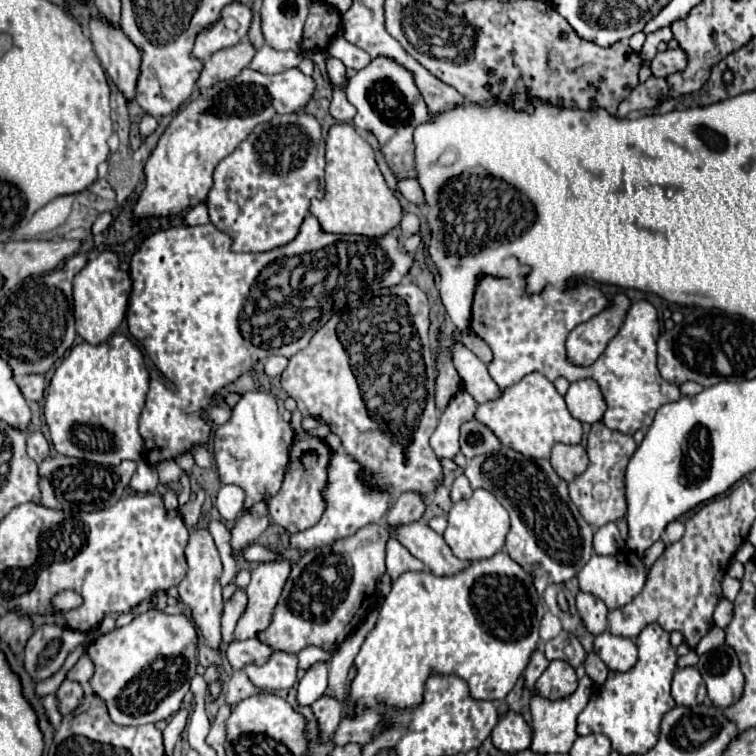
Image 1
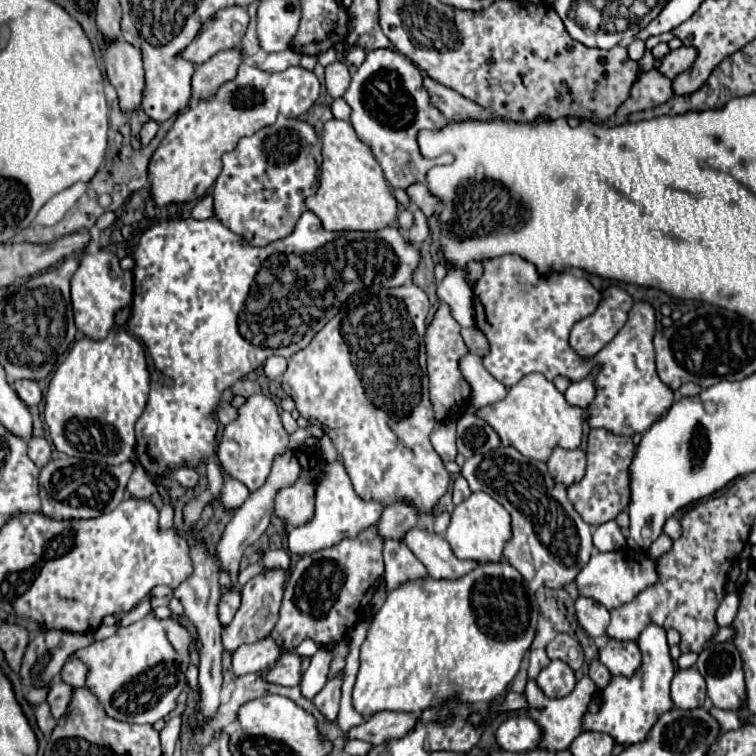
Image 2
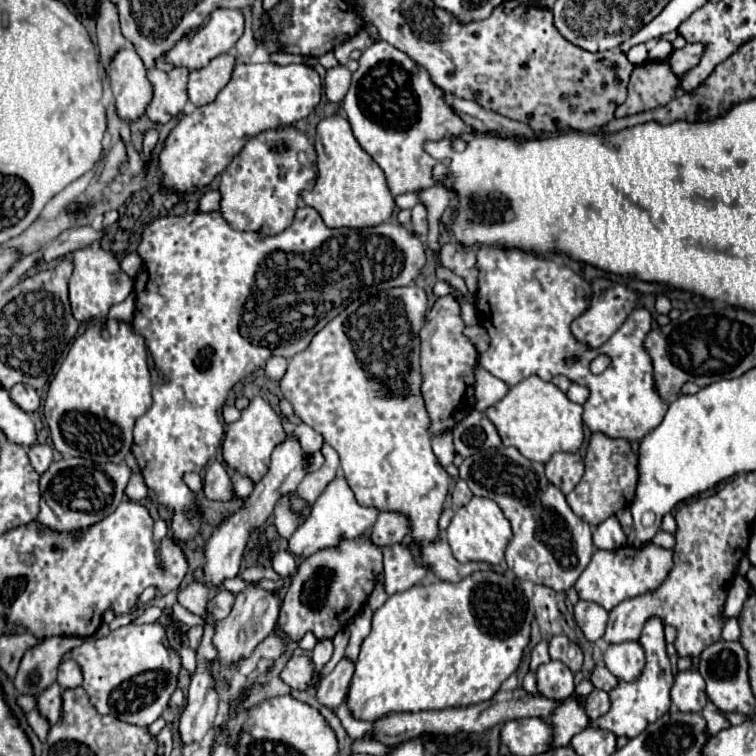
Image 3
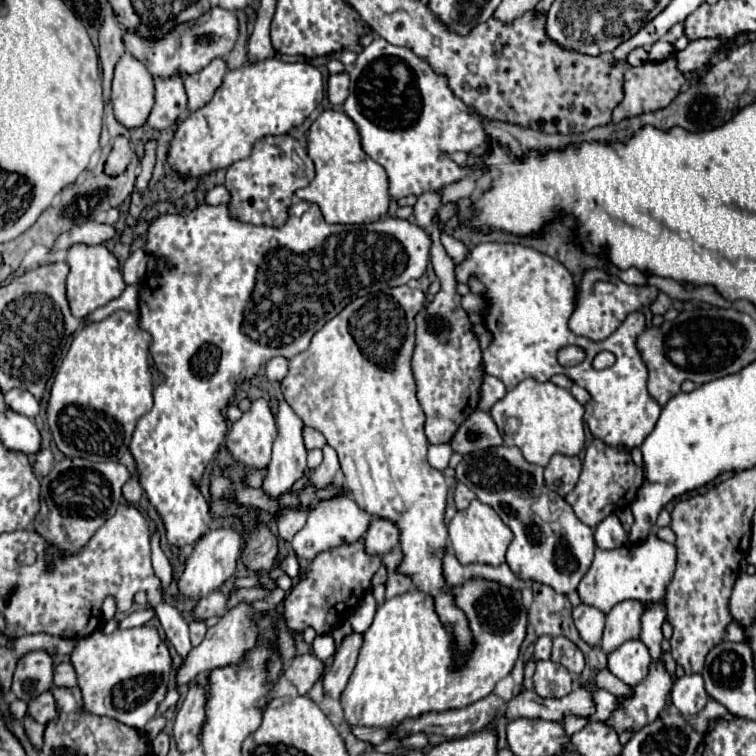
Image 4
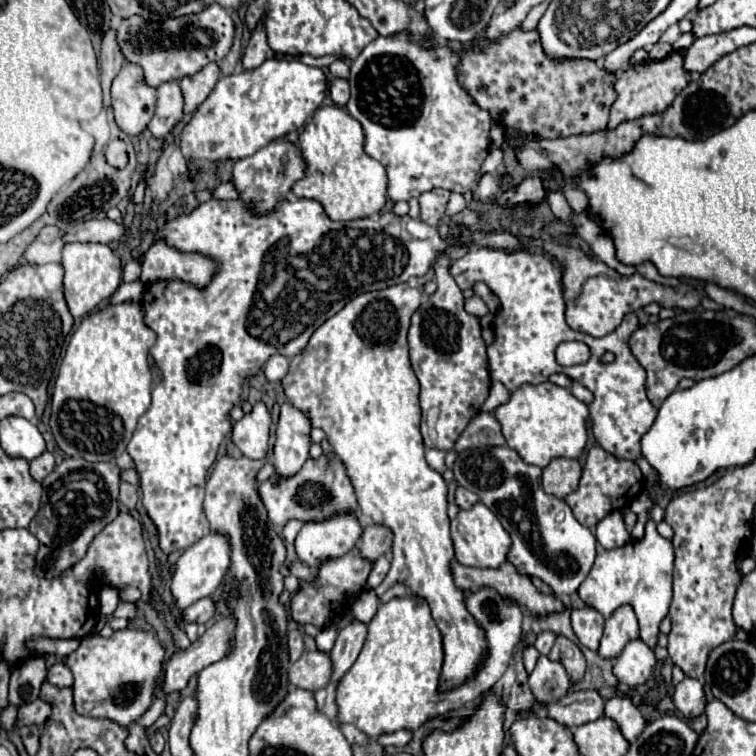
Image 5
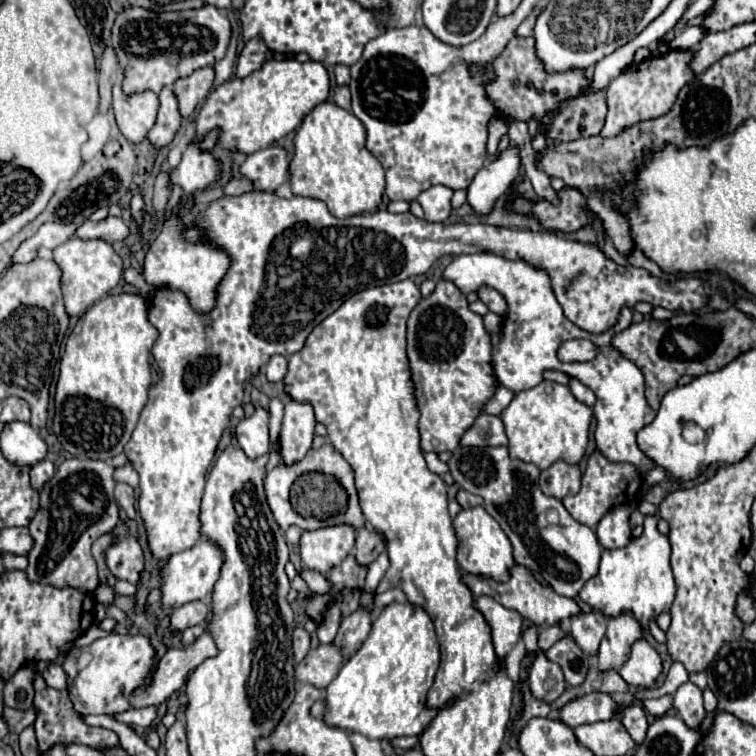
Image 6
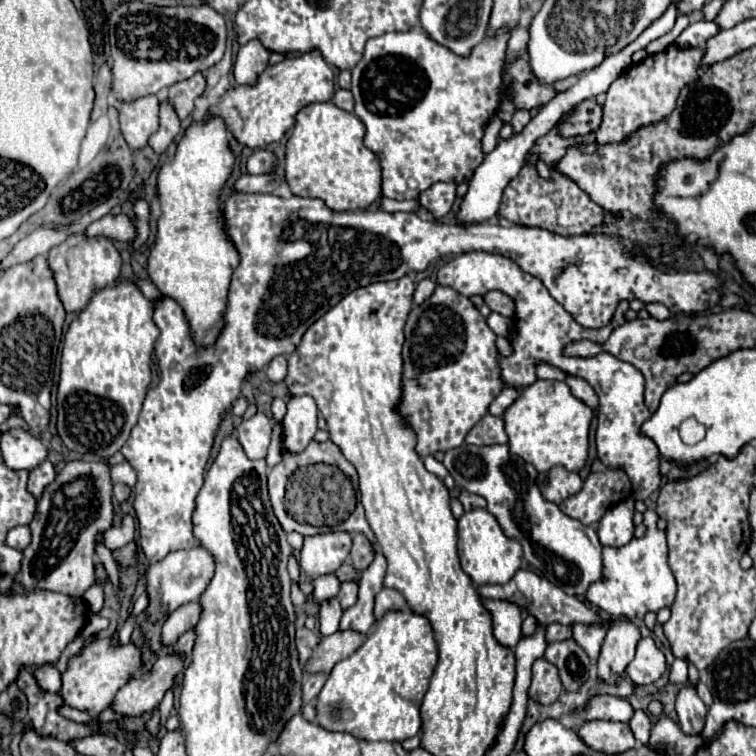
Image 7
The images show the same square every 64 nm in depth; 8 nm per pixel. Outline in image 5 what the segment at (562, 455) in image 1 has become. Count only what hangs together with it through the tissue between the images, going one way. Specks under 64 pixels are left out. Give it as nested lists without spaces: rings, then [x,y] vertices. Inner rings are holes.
[[[554,458],[542,474],[542,488],[544,492],[556,496],[556,498],[564,498],[570,492],[574,492],[578,488],[578,480],[580,480],[582,468],[578,464],[578,460],[566,460],[566,458]]]

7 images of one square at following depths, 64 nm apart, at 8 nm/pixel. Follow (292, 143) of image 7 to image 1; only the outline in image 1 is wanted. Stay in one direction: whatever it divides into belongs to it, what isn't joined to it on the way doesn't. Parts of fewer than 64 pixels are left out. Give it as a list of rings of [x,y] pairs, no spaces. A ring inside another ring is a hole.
[[[334,124],[326,136],[326,174],[324,174],[324,198],[310,202],[310,214],[314,214],[324,232],[334,234],[362,234],[384,236],[400,224],[402,206],[394,192],[388,188],[376,160],[372,146],[352,124]]]

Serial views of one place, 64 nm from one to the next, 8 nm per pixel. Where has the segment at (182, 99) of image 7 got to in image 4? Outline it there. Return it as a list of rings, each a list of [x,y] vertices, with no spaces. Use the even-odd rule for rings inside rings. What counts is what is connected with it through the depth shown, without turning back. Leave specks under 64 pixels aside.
[[[216,58],[204,70],[184,78],[184,88],[188,94],[190,112],[208,104],[208,100],[214,96],[216,88],[222,84],[224,74],[226,74],[226,62],[222,58]]]

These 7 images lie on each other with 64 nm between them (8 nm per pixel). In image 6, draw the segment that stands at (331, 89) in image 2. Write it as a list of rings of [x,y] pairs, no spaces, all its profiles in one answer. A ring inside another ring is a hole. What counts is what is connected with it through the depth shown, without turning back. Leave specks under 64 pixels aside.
[[[336,86],[334,94],[332,94],[332,100],[334,100],[340,108],[348,110],[348,108],[350,108],[350,90],[348,90],[348,86]]]

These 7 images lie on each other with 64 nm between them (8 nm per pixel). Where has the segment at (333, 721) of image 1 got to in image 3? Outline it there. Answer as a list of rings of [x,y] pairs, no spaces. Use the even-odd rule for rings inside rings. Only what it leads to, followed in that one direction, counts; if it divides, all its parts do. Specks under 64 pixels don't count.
[[[342,658],[338,662],[338,666],[322,680],[322,684],[316,692],[318,702],[328,706],[328,708],[336,708],[346,696],[352,674],[354,674],[354,662],[348,658]]]

